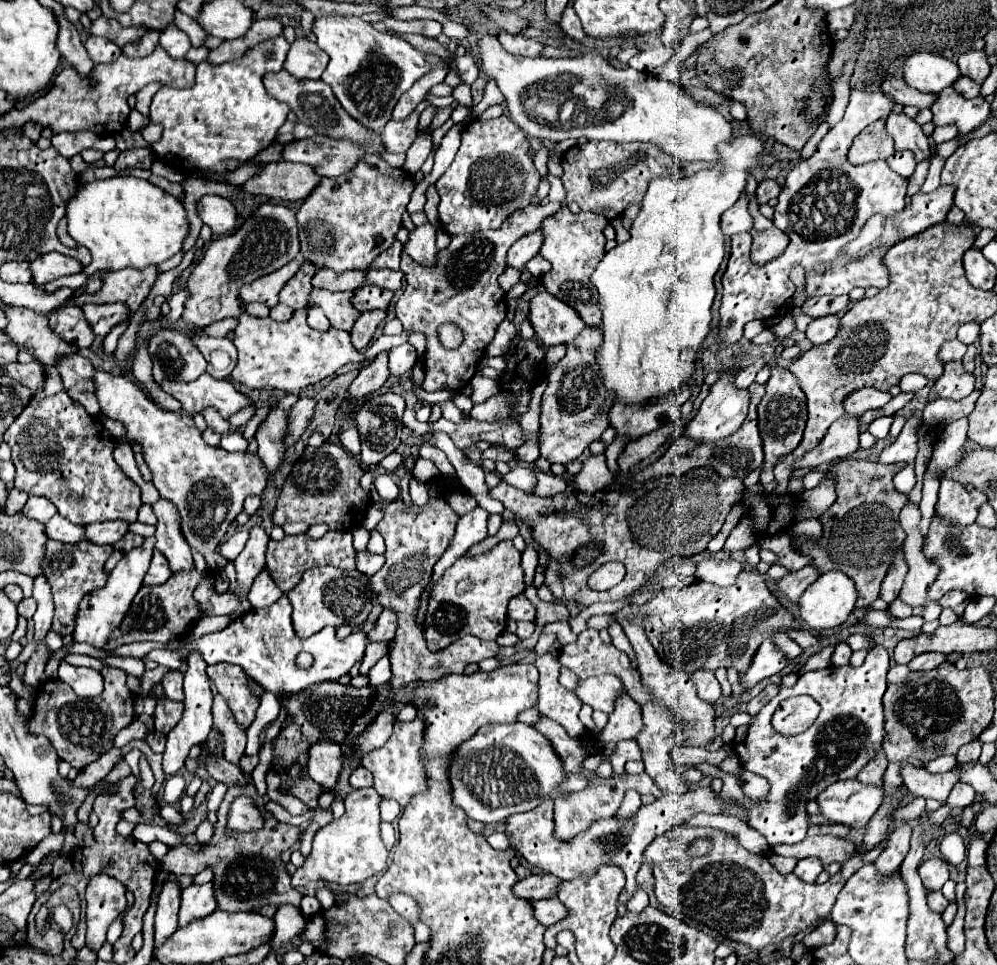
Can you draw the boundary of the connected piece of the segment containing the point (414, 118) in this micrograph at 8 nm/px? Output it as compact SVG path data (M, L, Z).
M424 99L415 109L413 115L409 115L405 121L389 121L381 133L381 139L383 139L383 145L385 145L385 151L387 153L405 153L411 143L415 141L419 129L419 115L430 104Z

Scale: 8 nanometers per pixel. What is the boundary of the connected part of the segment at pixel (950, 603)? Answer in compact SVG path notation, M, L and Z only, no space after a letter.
M949 591L949 593L945 593L937 603L939 603L943 609L945 609L945 607L953 609L953 611L957 613L957 617L961 617L969 601L971 601L971 595L967 595L965 591Z

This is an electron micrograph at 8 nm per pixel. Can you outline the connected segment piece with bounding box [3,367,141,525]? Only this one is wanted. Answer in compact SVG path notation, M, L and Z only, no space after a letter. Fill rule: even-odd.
M43 367L43 369L47 371L47 383L43 383L43 391L37 391L31 397L31 403L27 403L19 419L15 419L15 423L11 423L11 427L3 435L3 441L13 451L11 461L17 469L15 489L25 491L27 495L47 497L57 507L59 515L63 515L65 519L77 525L113 521L113 519L123 519L129 523L137 521L137 509L141 505L141 491L121 471L121 467L113 459L115 439L111 437L111 433L103 427L103 423L97 417L91 417L83 409L83 405L79 405L67 395L63 381L59 379L59 373L55 367Z

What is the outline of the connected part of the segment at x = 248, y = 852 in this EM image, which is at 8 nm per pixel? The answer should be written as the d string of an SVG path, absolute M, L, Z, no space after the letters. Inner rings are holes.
M221 801L217 809L217 823L213 825L213 837L209 843L201 847L201 851L183 853L181 847L169 849L169 853L161 859L161 865L169 873L187 873L195 875L205 869L215 873L213 877L213 893L219 909L243 909L243 911L259 911L263 905L283 905L291 903L299 907L301 893L291 887L291 875L281 861L281 853L291 849L299 837L301 827L285 825L273 817L273 825L265 825L259 833L243 833L243 835L225 835L225 811L227 803Z

